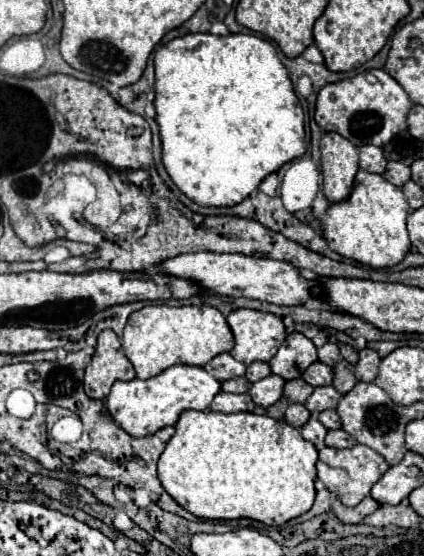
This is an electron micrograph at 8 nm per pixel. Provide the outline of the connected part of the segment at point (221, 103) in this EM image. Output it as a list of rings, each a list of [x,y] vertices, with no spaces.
[[[188,33],[184,37],[172,39],[166,45],[162,45],[156,55],[154,55],[154,65],[156,65],[156,123],[158,123],[160,139],[162,139],[162,163],[170,175],[170,179],[176,183],[176,187],[194,203],[204,205],[204,207],[232,207],[242,203],[254,189],[258,189],[260,181],[278,171],[284,163],[298,159],[306,151],[306,131],[304,131],[304,111],[302,105],[294,93],[294,85],[288,77],[286,67],[282,65],[274,45],[258,35],[244,35],[244,33],[230,33],[226,37],[212,35],[212,33]]]

